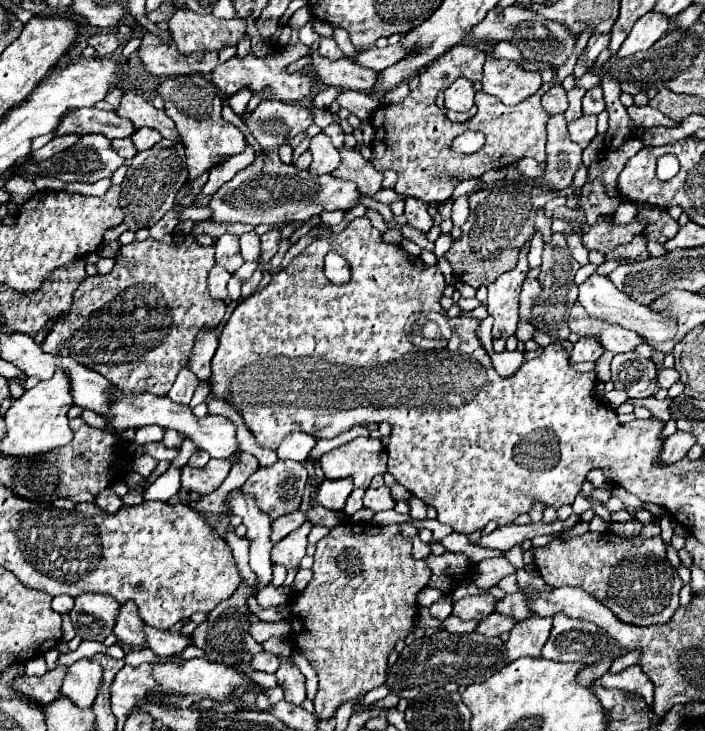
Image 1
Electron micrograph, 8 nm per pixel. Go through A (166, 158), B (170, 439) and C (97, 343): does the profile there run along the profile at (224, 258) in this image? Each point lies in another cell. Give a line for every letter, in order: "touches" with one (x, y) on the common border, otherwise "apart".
A: apart
B: apart
C: touches (214, 254)

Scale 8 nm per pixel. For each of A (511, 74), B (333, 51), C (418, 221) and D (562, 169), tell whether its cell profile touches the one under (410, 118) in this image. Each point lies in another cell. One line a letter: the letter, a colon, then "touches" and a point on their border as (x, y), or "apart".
A: touches (507, 104)
B: apart
C: touches (417, 199)
D: touches (545, 138)

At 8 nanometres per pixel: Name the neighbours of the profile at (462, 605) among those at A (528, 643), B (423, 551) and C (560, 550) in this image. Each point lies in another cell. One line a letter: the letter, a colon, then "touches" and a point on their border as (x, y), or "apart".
A: apart
B: apart
C: apart

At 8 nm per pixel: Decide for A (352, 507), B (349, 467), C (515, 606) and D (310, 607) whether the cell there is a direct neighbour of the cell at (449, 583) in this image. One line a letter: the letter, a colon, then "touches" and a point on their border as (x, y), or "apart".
A: apart
B: apart
C: apart
D: touches (430, 571)

